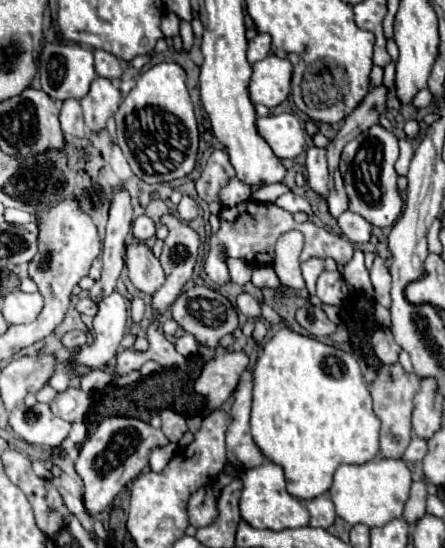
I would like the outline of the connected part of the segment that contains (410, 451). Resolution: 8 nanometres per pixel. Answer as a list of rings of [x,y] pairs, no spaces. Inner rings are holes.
[[[413,437],[403,459],[405,461],[421,461],[425,457],[425,453],[427,453],[427,443],[423,439],[419,439],[419,437]]]

